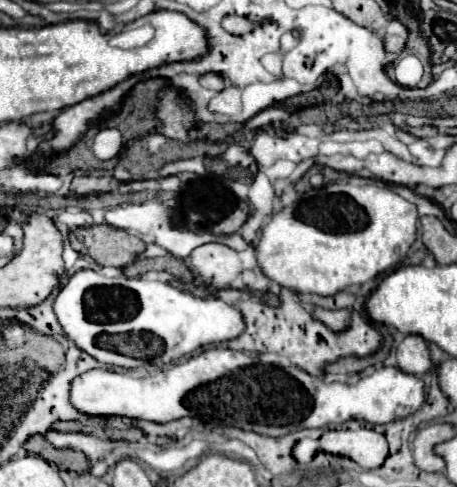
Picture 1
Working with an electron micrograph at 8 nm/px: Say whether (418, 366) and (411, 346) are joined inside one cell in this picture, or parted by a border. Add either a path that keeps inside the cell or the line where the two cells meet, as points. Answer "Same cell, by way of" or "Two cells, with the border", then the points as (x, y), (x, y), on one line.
Same cell, by way of (417, 355)

